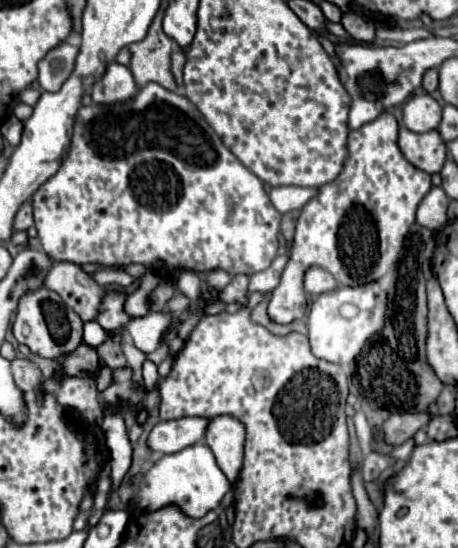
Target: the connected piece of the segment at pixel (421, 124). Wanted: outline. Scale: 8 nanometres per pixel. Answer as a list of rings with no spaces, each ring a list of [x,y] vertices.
[[[430,94],[412,96],[404,108],[404,126],[412,132],[428,132],[438,128],[442,118],[440,104]]]

